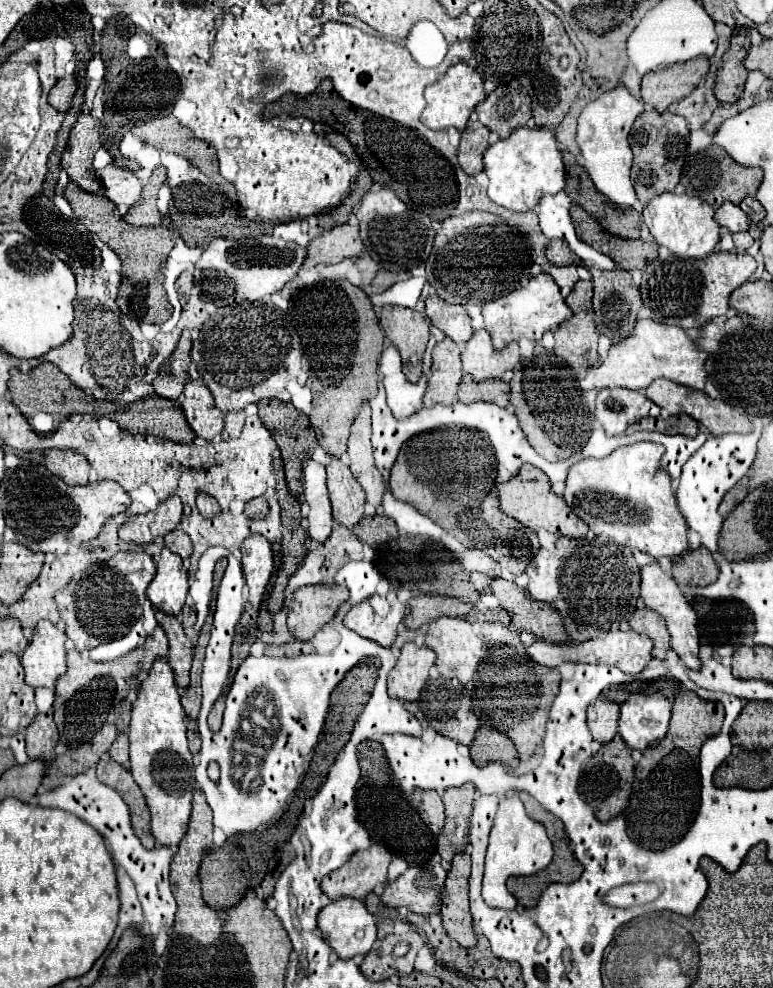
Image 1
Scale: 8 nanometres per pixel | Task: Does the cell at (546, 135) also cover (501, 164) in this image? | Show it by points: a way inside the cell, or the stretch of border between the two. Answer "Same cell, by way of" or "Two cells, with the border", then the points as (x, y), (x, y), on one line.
Same cell, by way of (510, 154)

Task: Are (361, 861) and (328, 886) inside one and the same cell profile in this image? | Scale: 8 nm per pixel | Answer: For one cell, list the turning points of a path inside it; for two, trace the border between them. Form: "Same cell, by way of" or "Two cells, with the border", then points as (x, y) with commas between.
Same cell, by way of (342, 888)

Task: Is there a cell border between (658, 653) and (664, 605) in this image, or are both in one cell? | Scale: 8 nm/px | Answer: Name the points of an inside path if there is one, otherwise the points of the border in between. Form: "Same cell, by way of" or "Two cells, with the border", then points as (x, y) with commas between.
Two cells, with the border (641, 605), (647, 606), (663, 617), (670, 635), (670, 647)

